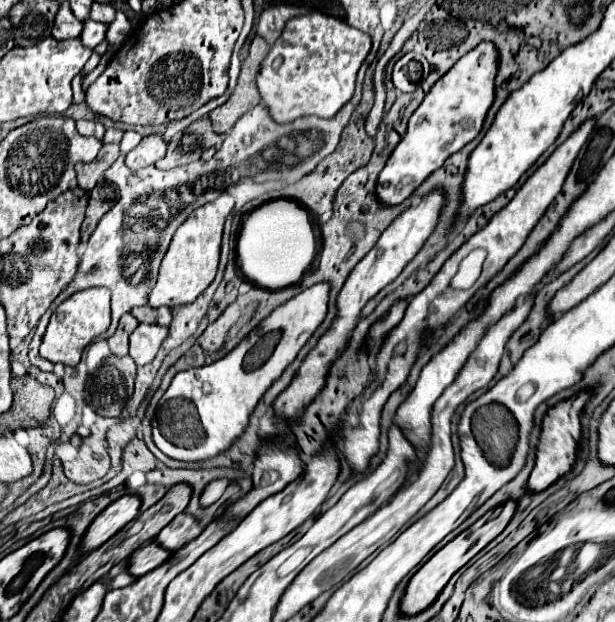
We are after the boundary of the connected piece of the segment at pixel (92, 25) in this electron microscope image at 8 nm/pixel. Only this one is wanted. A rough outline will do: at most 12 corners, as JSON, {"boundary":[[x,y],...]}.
{"boundary":[[84,22],[80,34],[84,46],[94,48],[106,38],[108,24]]}

